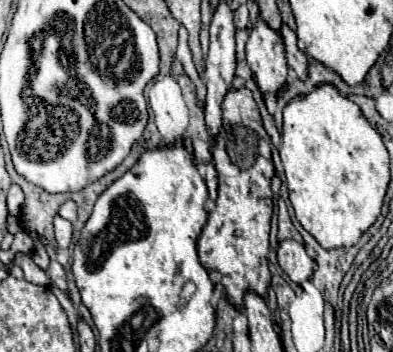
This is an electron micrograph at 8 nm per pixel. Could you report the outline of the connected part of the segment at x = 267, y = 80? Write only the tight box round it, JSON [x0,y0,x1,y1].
[246,18,288,96]

